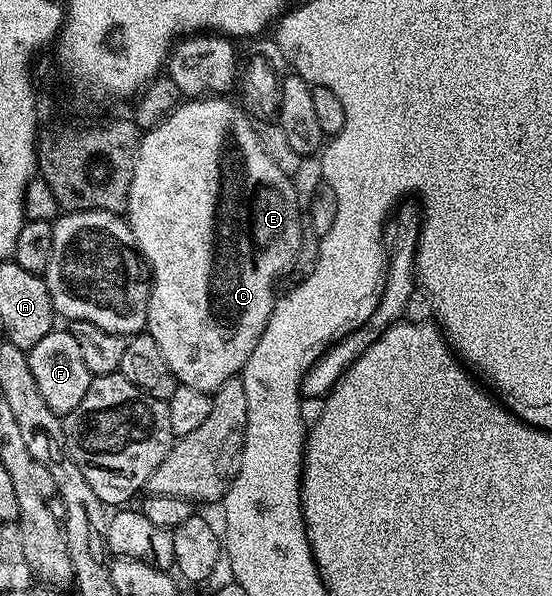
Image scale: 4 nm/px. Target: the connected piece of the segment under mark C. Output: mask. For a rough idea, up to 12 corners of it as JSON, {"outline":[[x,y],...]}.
{"outline":[[230,97],[145,132],[125,209],[145,330],[179,384],[235,378],[290,243],[250,243],[291,176]]}

